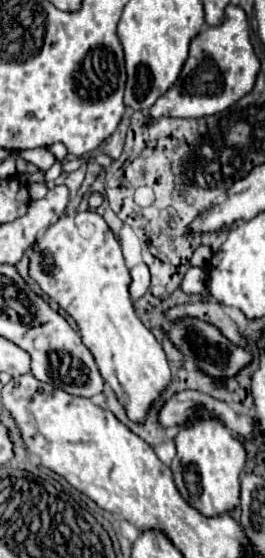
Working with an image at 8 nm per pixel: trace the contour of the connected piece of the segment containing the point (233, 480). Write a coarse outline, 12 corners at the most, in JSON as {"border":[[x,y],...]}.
{"border":[[214,418],[176,436],[172,474],[206,518],[240,504],[246,450]]}

